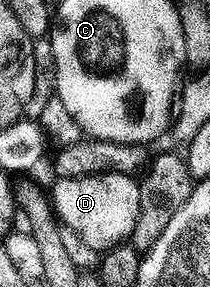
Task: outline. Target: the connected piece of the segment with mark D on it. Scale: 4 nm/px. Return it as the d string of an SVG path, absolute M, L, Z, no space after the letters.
M103 173L86 179L56 179L50 200L63 228L72 229L90 247L101 251L115 249L129 240L138 219L140 181L117 173Z

